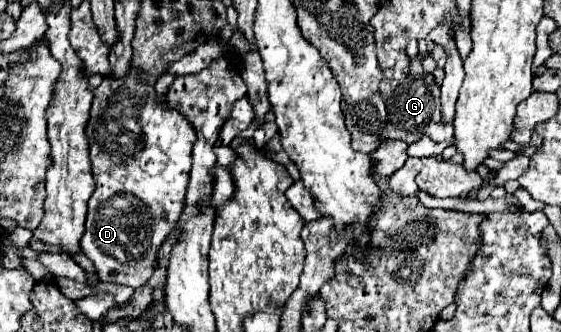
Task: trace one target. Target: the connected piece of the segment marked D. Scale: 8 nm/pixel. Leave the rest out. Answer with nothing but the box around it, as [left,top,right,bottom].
[81,78,197,288]

